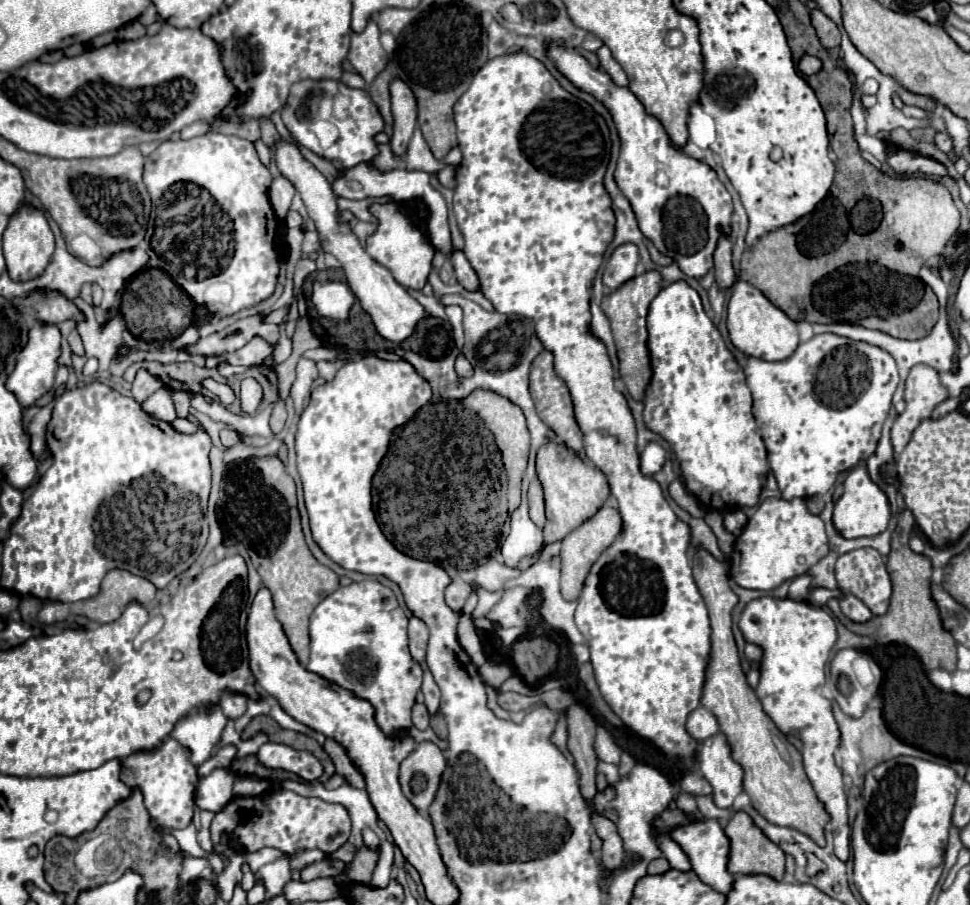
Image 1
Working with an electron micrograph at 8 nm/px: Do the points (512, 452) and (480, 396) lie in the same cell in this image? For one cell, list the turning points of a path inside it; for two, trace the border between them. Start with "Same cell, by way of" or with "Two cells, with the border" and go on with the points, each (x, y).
Same cell, by way of (503, 422)

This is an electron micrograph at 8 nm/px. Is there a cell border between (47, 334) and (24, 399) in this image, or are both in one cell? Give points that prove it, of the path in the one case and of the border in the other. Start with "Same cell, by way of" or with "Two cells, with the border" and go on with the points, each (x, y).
Same cell, by way of (51, 357)

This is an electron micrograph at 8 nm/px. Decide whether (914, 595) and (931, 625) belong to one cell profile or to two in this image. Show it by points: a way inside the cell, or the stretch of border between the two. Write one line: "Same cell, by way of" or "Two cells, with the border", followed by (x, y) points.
Same cell, by way of (928, 609)

